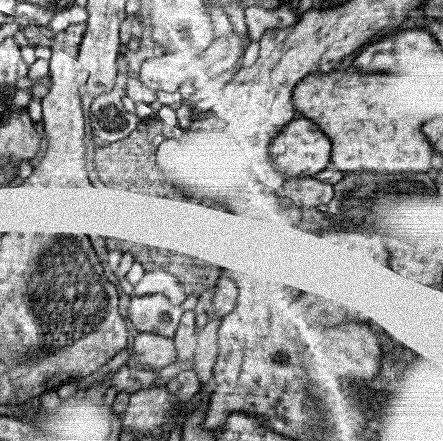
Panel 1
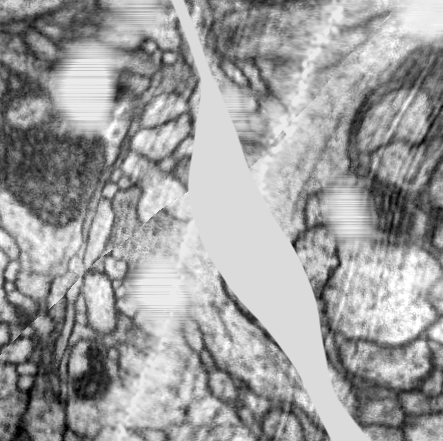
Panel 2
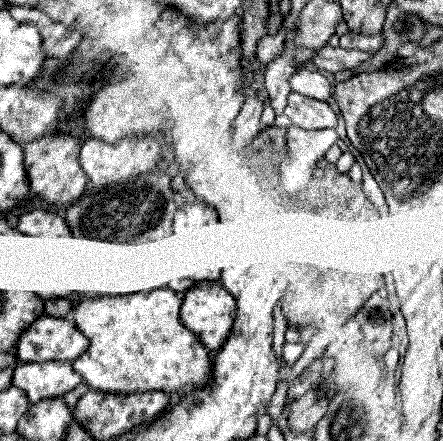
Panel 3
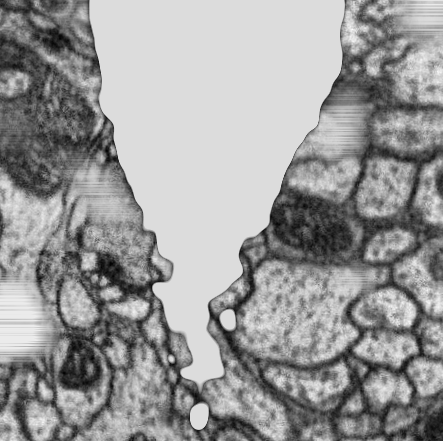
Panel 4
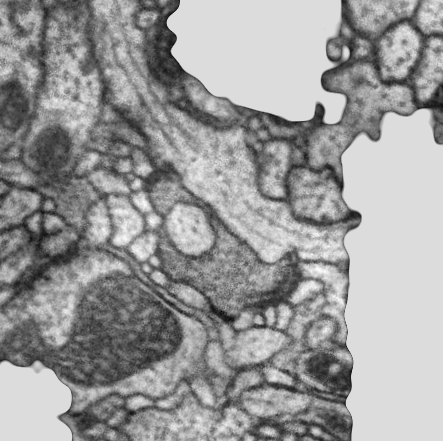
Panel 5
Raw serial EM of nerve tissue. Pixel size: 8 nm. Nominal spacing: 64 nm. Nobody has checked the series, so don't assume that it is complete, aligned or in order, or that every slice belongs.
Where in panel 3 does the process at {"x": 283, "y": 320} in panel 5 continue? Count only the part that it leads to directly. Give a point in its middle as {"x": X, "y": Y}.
{"x": 196, "y": 70}

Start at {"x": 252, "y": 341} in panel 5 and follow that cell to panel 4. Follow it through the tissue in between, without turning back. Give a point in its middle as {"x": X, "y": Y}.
{"x": 78, "y": 308}

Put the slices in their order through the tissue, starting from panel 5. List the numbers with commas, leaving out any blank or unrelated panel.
5, 2, 4, 3, 1

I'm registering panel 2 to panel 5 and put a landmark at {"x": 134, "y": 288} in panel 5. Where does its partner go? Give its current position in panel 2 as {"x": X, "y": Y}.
{"x": 90, "y": 173}

